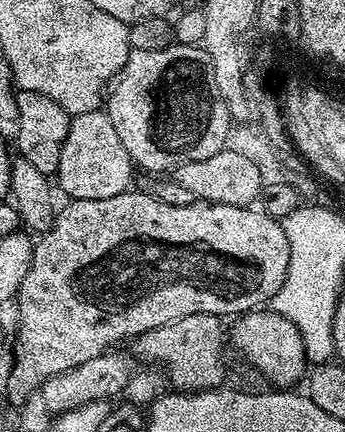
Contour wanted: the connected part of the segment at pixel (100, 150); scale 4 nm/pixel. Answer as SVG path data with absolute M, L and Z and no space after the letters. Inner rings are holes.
M105 110L80 113L71 118L68 137L64 137L64 149L60 149L56 176L59 192L62 190L70 199L116 197L116 193L124 193L131 186L134 171L136 167L130 161L128 149L124 149L124 141L120 141Z

